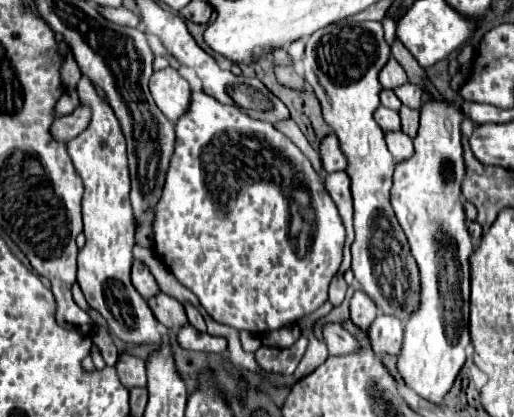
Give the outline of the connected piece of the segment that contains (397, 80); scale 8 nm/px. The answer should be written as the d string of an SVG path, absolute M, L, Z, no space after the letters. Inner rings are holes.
M390 58L390 60L386 62L386 66L380 70L380 84L382 84L384 88L394 90L396 86L402 86L402 84L406 84L406 82L408 82L408 76L406 76L404 68L402 68L394 58Z

